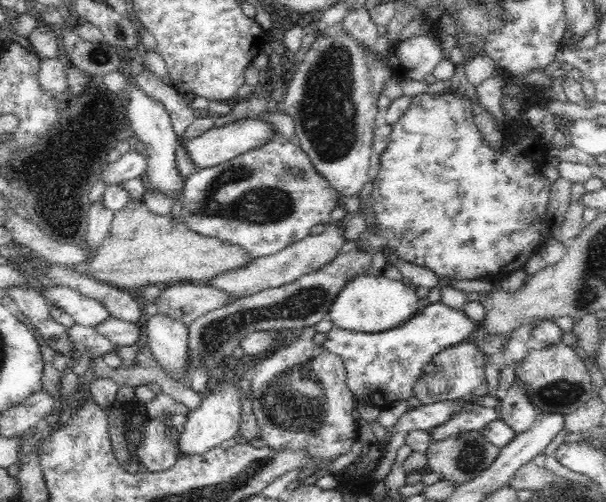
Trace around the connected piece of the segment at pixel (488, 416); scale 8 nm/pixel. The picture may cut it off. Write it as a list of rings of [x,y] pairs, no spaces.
[[[472,404],[465,406],[461,412],[457,412],[451,420],[447,420],[445,424],[437,425],[435,428],[429,429],[431,436],[430,442],[437,440],[445,440],[457,432],[471,431],[475,428],[483,428],[499,419],[499,408],[485,408],[481,404]]]

